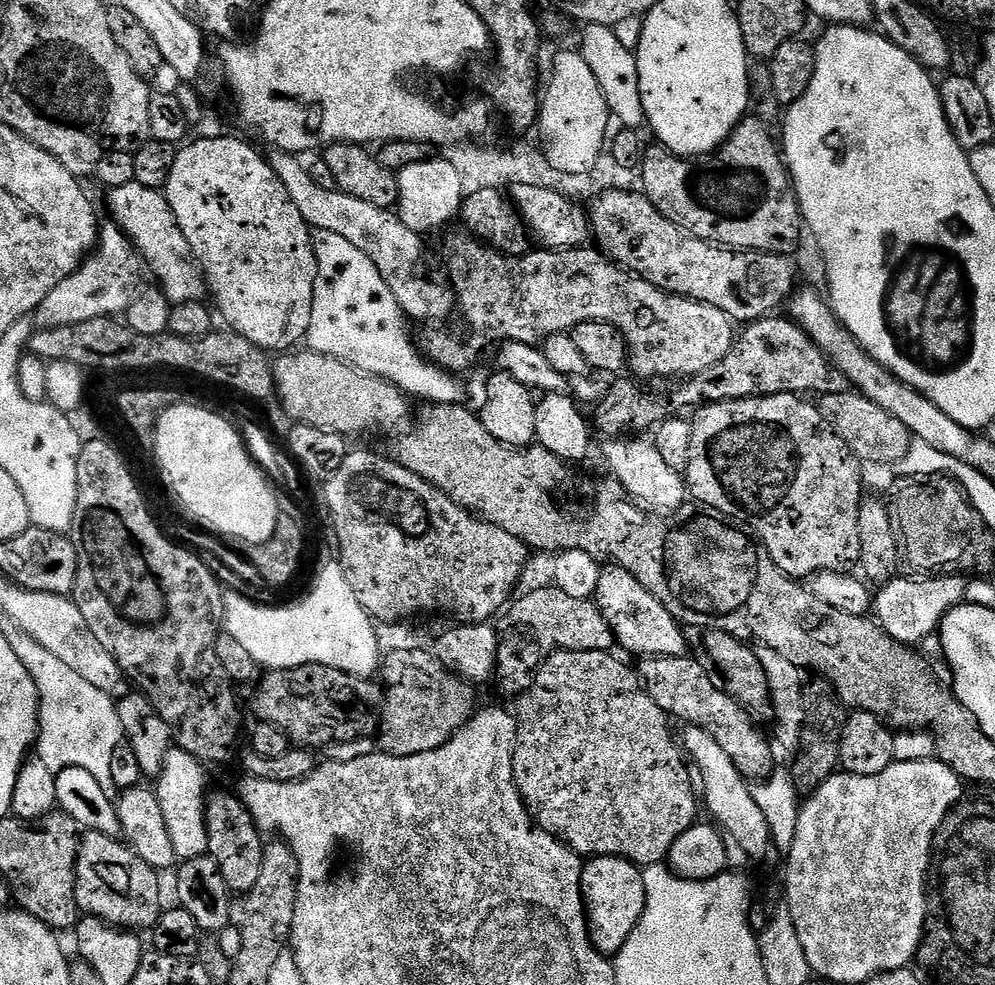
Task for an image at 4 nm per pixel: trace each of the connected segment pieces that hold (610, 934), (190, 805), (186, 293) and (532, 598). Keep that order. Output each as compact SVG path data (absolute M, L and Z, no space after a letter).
M598 856L584 864L580 879L580 893L584 896L584 911L588 926L588 939L606 957L615 957L622 950L626 938L644 913L646 886L644 873L637 865L617 856Z
M171 747L166 754L166 760L160 771L160 775L155 777L154 791L158 798L158 806L162 808L162 818L166 820L166 830L170 832L170 842L174 844L174 854L177 861L183 862L193 860L205 855L208 851L208 839L206 838L206 822L204 821L204 802L206 791L204 787L208 784L208 776L205 765L199 760L195 760L186 750L178 747Z
M127 184L111 189L107 193L111 219L124 229L132 239L143 263L152 267L156 275L155 283L172 306L177 304L199 304L208 292L208 282L204 278L204 269L200 267L186 234L178 226L174 214L168 205L167 195L163 191L147 189L141 184Z
M555 586L536 588L521 600L513 599L499 620L499 655L508 656L508 692L513 698L528 691L534 673L556 652L612 652L616 644L595 599L570 598Z

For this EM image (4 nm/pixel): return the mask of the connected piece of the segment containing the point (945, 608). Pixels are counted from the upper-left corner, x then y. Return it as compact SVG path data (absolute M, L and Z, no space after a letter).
M936 574L931 578L895 578L883 585L874 596L874 619L890 638L899 644L920 646L928 635L939 629L944 615L964 600L965 577Z

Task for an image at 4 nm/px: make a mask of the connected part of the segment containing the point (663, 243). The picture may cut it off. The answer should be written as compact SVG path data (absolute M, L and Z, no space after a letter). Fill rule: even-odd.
M611 189L592 200L590 228L594 233L594 240L597 240L595 243L599 251L603 252L612 263L620 265L625 270L634 270L639 279L650 282L670 294L689 296L691 300L706 302L722 310L722 314L726 314L729 320L733 322L741 320L741 325L744 326L773 315L779 309L776 307L780 303L781 307L797 287L796 264L792 261L791 255L778 252L746 252L712 244L674 226L674 222L670 222L670 218L659 212L649 202L647 196L636 190Z

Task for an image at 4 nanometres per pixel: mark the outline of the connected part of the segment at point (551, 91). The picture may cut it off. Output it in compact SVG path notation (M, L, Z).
M576 50L558 53L552 60L552 77L548 80L548 89L545 92L543 89L538 117L538 129L540 128L540 136L544 139L542 151L551 166L571 174L586 174L594 170L595 162L606 152L604 139L609 115L606 96L586 59Z

